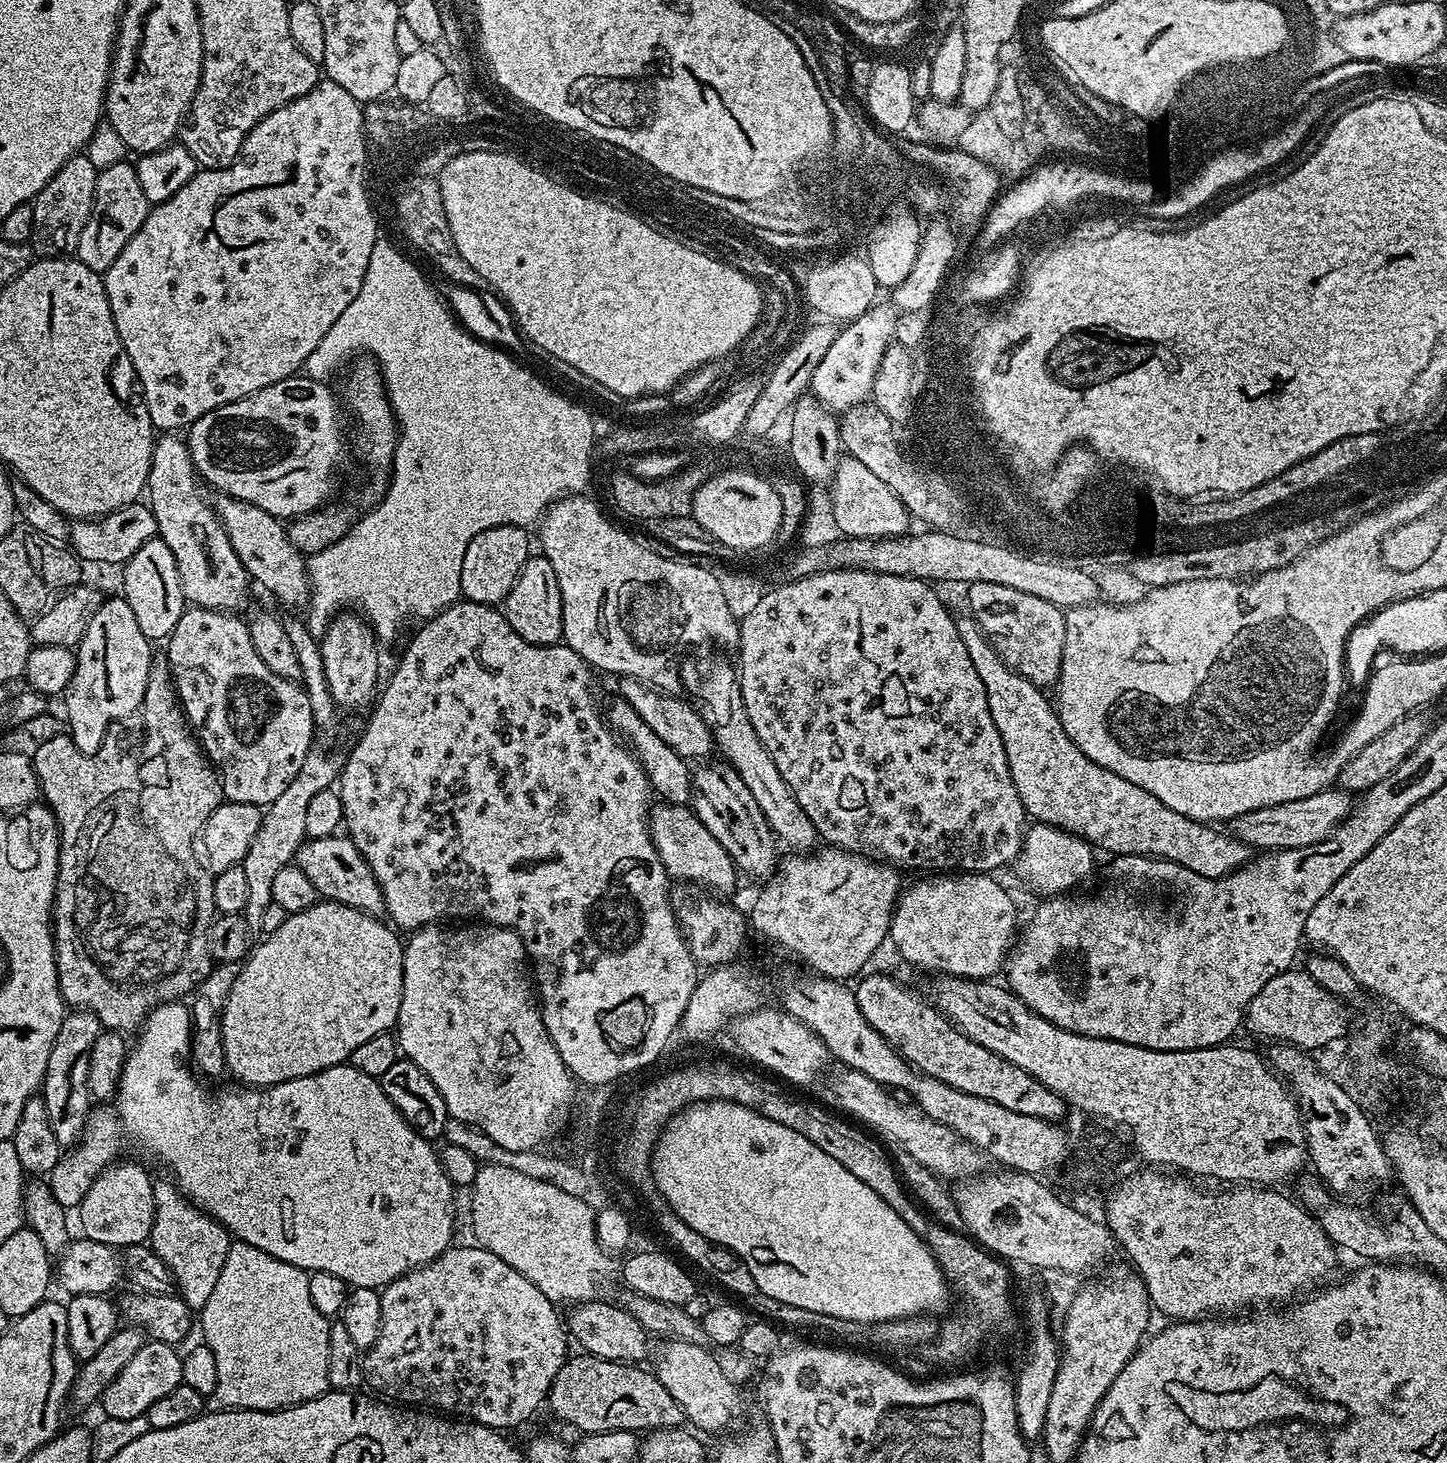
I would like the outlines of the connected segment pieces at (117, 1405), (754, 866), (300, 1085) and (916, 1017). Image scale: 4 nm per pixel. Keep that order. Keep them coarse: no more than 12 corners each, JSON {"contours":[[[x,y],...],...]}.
{"contours":[[[149,1339],[98,1401],[138,1418],[182,1382],[182,1356]],[[731,764],[691,769],[690,807],[741,873],[767,878],[778,841]],[[187,1003],[145,1016],[116,1120],[239,1243],[352,1288],[453,1243],[433,1141],[350,1062],[211,1092]],[[890,977],[859,1009],[912,1067],[1015,1113],[1063,1121],[1064,1099],[963,1036]]]}

